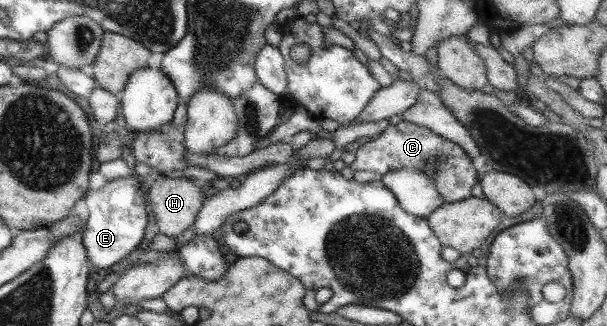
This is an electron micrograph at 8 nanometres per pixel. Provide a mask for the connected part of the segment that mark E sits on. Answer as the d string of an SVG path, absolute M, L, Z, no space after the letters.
M137 176L117 178L100 189L89 191L84 198L89 210L87 226L83 232L83 247L91 266L106 269L123 260L141 244L148 224L147 202Z

